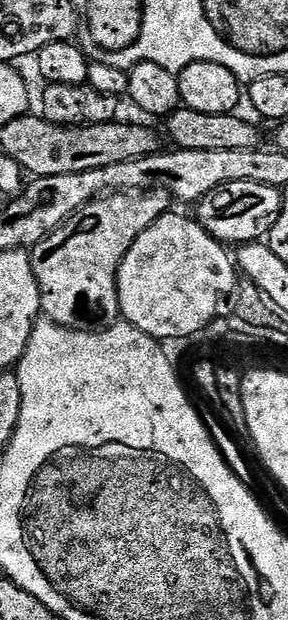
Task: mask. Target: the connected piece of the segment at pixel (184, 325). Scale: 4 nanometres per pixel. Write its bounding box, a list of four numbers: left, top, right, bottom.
[117,213,239,341]

